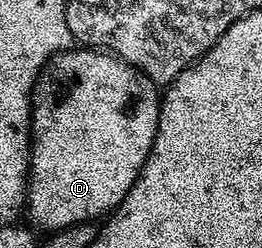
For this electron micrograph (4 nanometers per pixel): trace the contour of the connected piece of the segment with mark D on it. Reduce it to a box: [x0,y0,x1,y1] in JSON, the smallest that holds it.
[26,47,160,231]

